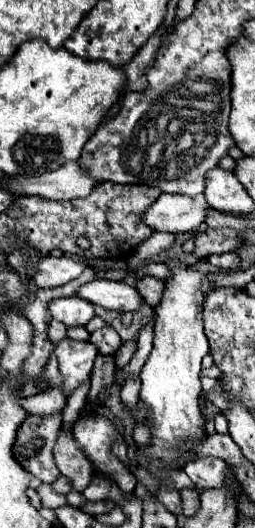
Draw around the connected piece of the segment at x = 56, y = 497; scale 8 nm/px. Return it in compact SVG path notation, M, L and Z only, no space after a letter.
M42 483L42 485L36 489L36 493L40 495L42 505L44 505L44 507L48 507L48 509L56 509L56 507L66 505L66 497L64 497L64 495L60 495L60 493L56 493L56 491L52 489L52 485Z

